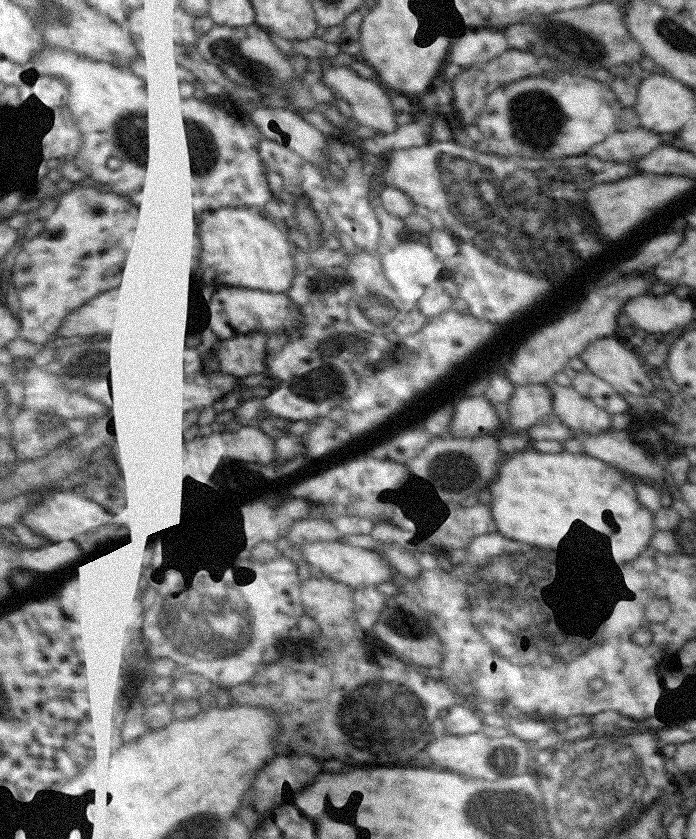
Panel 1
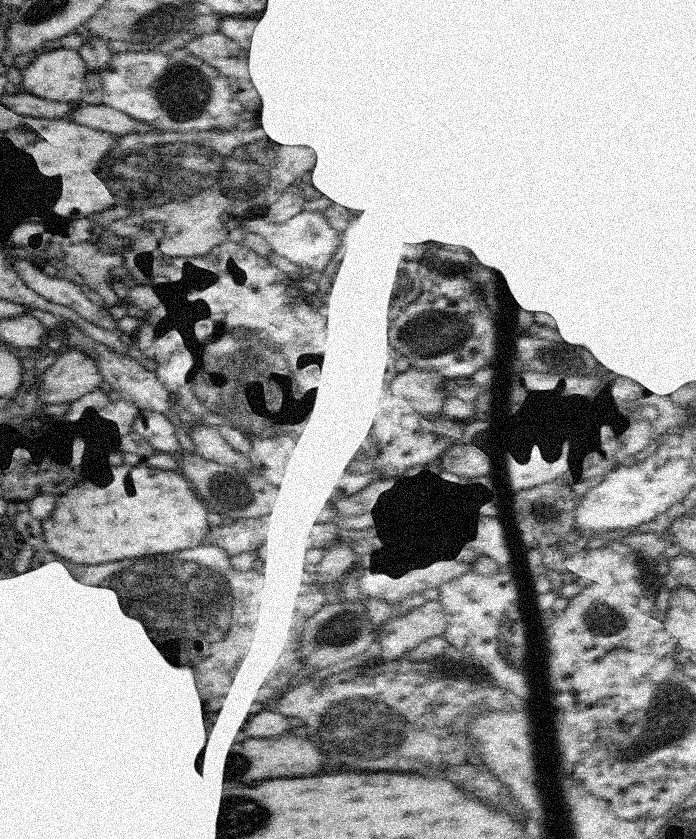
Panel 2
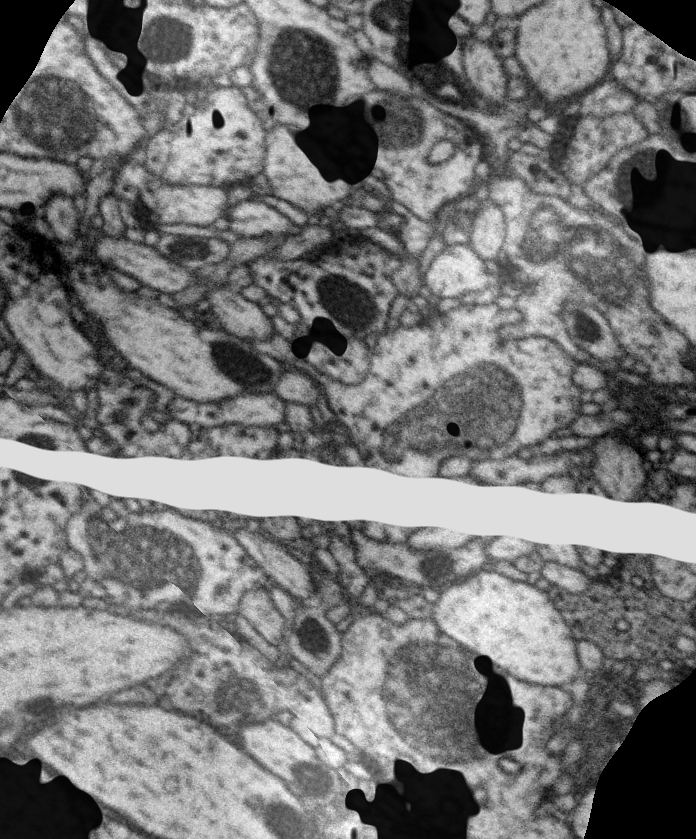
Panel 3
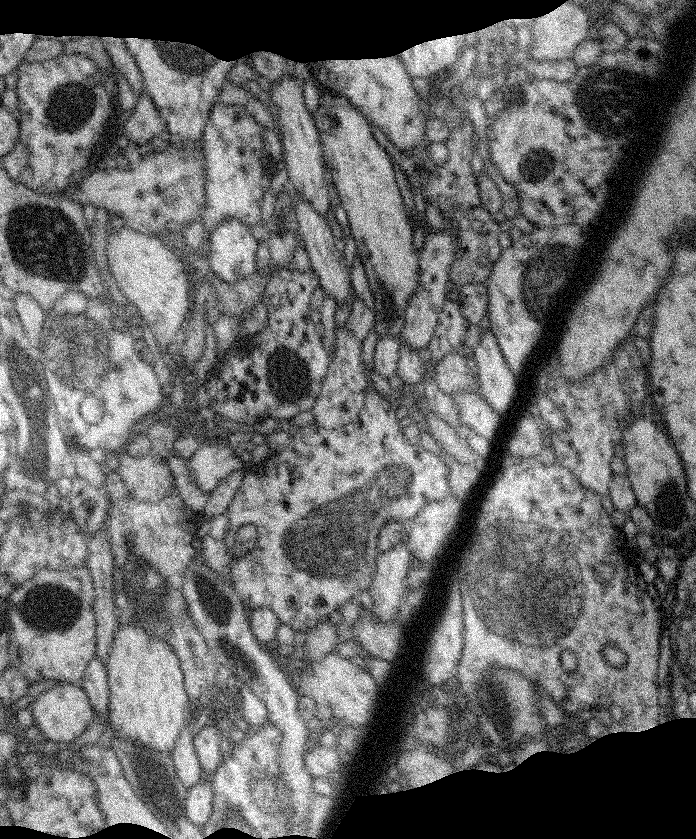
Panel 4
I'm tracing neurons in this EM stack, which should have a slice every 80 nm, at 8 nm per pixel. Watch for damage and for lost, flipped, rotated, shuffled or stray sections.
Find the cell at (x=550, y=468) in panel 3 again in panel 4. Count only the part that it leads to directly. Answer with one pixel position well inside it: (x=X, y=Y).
(x=389, y=586)

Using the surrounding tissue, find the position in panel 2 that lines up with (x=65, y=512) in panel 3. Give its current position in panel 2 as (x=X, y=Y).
(x=555, y=641)

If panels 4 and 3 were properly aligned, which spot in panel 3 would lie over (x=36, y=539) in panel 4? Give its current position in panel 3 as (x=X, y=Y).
(x=585, y=137)

